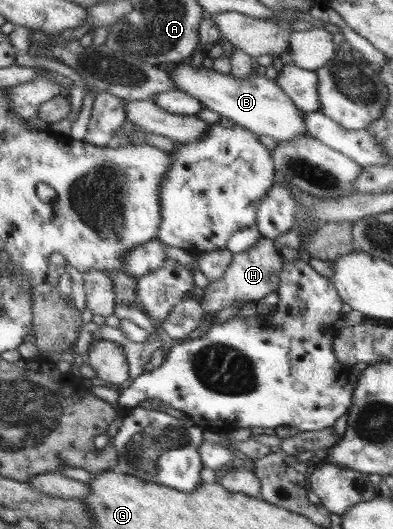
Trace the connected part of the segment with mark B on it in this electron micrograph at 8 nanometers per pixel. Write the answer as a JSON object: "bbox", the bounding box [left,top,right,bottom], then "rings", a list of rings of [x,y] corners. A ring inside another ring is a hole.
{"bbox":[167,62,309,141],"rings":[[[188,62],[167,69],[173,84],[178,86],[178,91],[198,99],[206,109],[233,120],[240,127],[258,135],[272,136],[277,141],[309,136],[303,121],[304,112],[292,103],[276,81],[269,80],[266,76],[254,75],[250,80],[238,80],[231,74],[220,74],[213,69],[193,68]]]}

